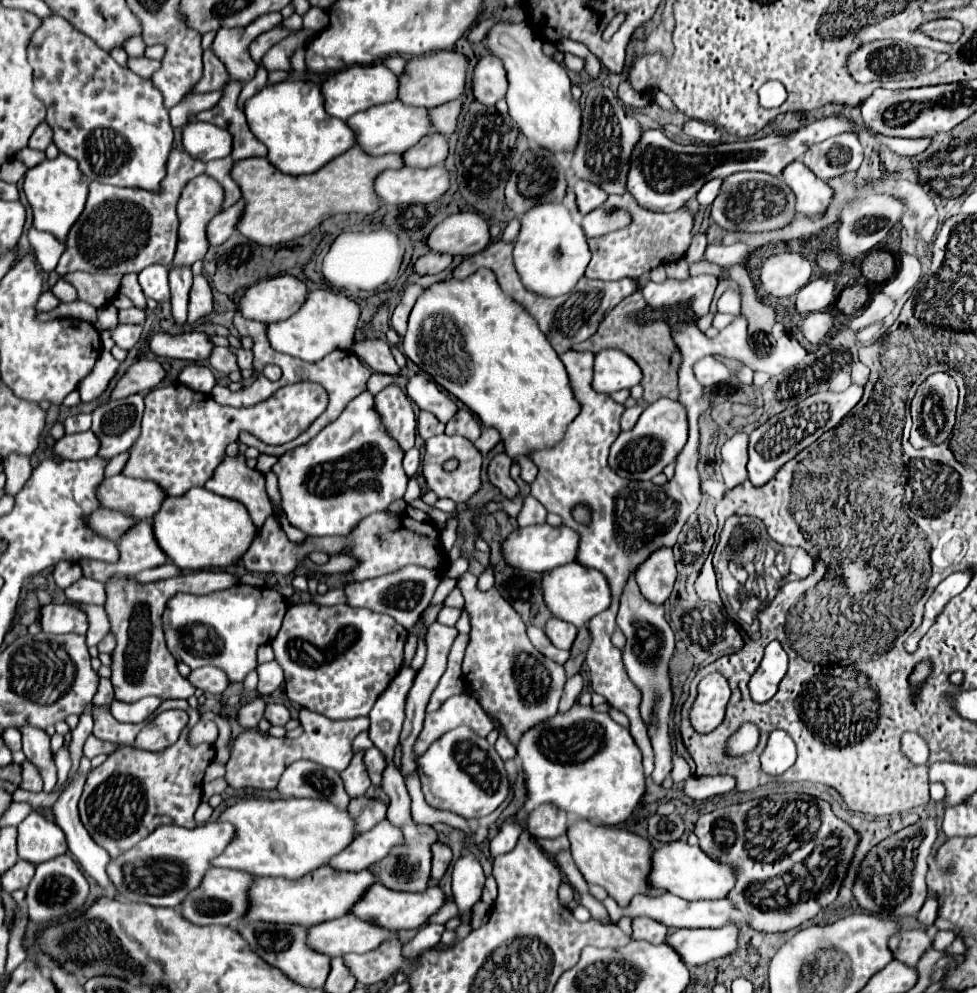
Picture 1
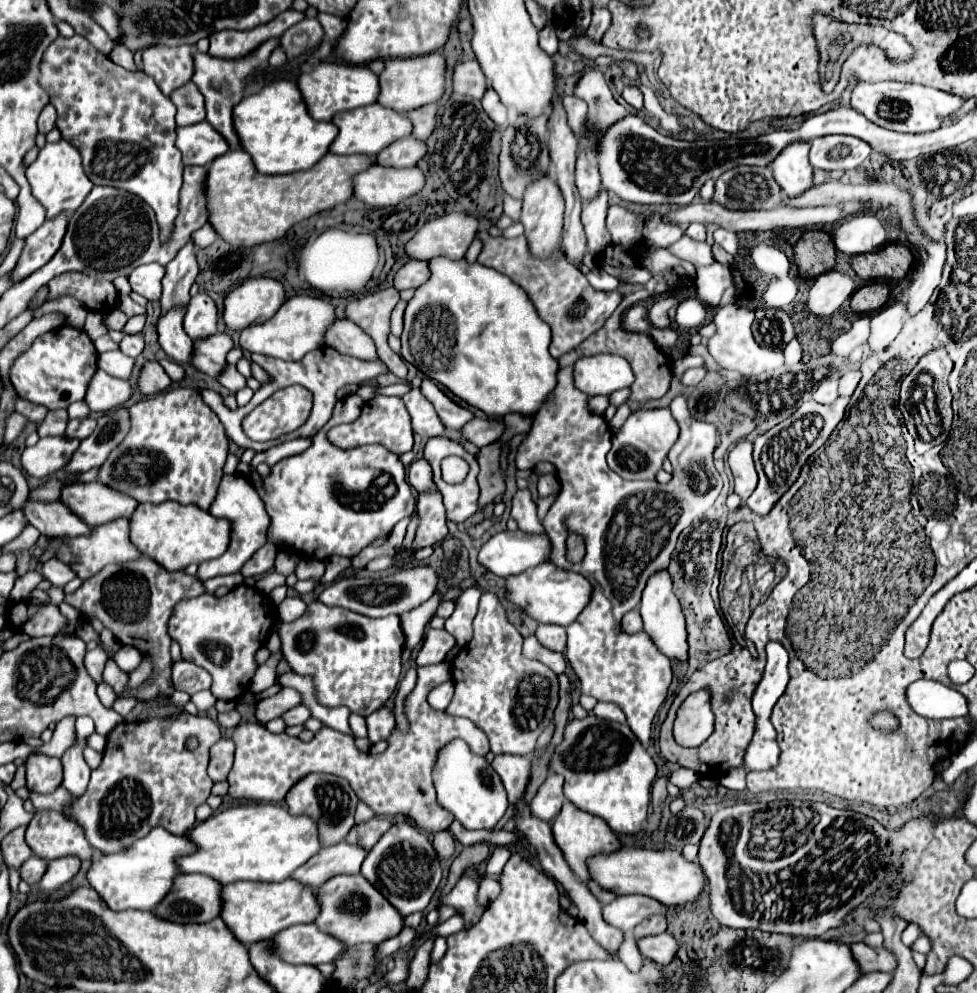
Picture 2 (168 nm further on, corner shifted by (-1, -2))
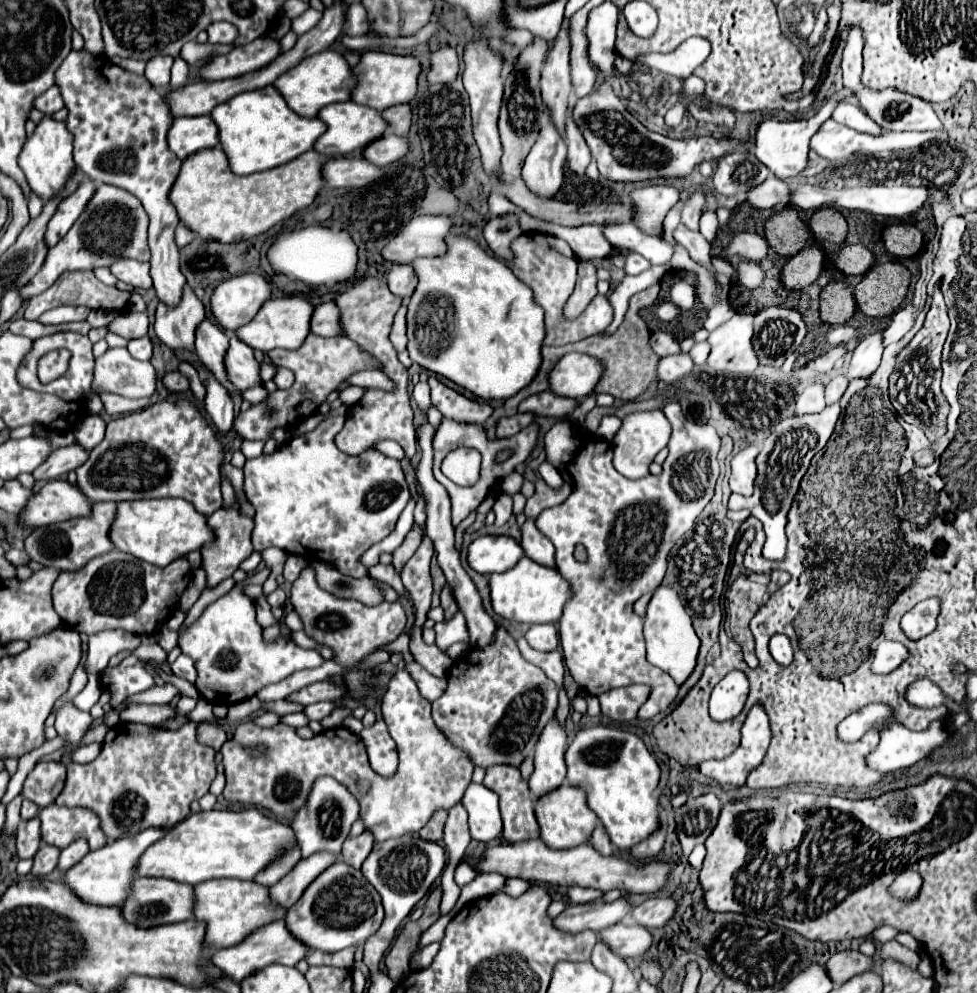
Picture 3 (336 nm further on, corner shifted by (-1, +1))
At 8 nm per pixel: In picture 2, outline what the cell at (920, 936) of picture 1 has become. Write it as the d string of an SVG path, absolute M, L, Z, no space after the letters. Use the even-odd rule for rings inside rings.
M855 942L849 946L849 950L853 960L859 964L861 974L895 970L895 958L891 958L891 952L887 952L885 948L869 948L863 942Z

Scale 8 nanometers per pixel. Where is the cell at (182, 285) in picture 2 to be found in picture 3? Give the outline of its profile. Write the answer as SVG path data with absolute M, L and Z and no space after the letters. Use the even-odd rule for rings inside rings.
M189 285L183 287L183 301L179 305L157 305L155 335L171 349L195 349L195 329L203 321L205 309Z

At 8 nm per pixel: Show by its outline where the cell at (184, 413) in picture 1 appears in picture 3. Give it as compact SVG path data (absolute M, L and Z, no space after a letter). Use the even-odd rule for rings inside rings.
M191 399L161 401L107 423L105 439L77 469L77 483L91 501L127 501L181 497L199 513L211 515L223 505L219 469L223 445L219 435Z

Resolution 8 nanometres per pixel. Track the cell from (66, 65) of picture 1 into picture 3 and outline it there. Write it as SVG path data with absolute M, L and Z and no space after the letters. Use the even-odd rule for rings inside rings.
M71 51L61 67L55 73L55 85L59 85L59 93L65 101L65 107L69 109L67 115L67 129L73 133L75 151L73 159L77 167L87 173L97 183L109 183L117 185L121 189L127 189L133 193L145 207L151 223L149 223L149 249L151 249L151 279L153 287L157 291L157 297L167 303L175 305L179 303L181 289L185 285L185 277L179 271L179 247L175 243L175 229L179 225L179 215L175 213L175 207L171 201L167 201L167 193L171 193L171 185L175 185L175 177L179 177L181 159L171 153L167 145L167 133L173 123L169 105L163 101L163 93L159 93L145 75L137 75L131 71L125 71L113 63L107 61L105 55L93 55L81 51Z

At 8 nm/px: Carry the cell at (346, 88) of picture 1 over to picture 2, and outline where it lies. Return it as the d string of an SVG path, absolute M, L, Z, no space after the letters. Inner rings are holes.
M319 62L311 72L303 72L297 78L299 92L307 104L307 112L315 120L331 120L337 112L353 110L377 102L379 80L367 66L355 66L347 62Z

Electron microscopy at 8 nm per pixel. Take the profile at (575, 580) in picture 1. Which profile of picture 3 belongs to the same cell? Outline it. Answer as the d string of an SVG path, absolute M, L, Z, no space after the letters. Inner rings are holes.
M523 557L513 569L489 577L493 609L499 617L521 623L559 623L565 603L571 599L571 583L555 567L545 567Z

